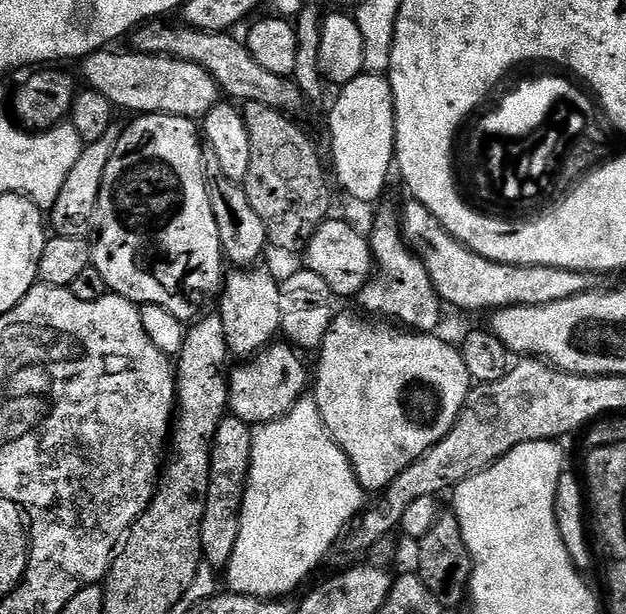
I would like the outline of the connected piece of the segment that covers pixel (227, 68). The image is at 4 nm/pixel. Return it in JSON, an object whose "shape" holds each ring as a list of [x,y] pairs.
{"shape":[[[146,23],[132,34],[132,48],[138,53],[150,53],[160,57],[174,57],[179,61],[193,63],[199,67],[203,67],[203,71],[207,71],[207,75],[211,75],[215,79],[218,89],[226,98],[232,99],[237,103],[263,103],[263,107],[271,107],[278,109],[281,113],[297,115],[301,108],[305,109],[307,102],[303,91],[297,86],[293,77],[280,77],[279,75],[271,75],[271,71],[267,71],[265,67],[259,67],[259,63],[255,63],[255,59],[250,55],[249,48],[245,46],[244,40],[233,38],[232,32],[228,33],[203,33],[198,29],[191,29],[184,24],[178,25],[161,25],[165,23]]]}

